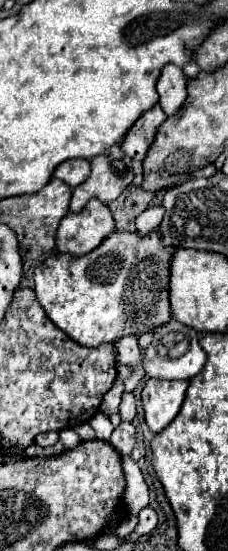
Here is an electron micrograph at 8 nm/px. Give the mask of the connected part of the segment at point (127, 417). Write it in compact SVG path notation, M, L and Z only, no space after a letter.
M123 393L123 399L121 399L121 407L119 407L119 415L123 421L133 421L135 417L135 397L133 393Z

